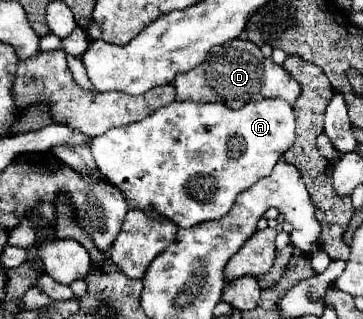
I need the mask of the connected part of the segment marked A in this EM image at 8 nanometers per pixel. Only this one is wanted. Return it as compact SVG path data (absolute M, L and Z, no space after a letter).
M281 98L249 102L239 110L231 110L221 104L173 102L155 110L155 114L141 122L113 128L103 136L93 138L91 152L101 174L121 190L129 208L141 212L157 210L179 228L191 228L207 220L223 218L235 204L239 192L271 174L277 160L293 146L293 140L295 114L289 102Z

